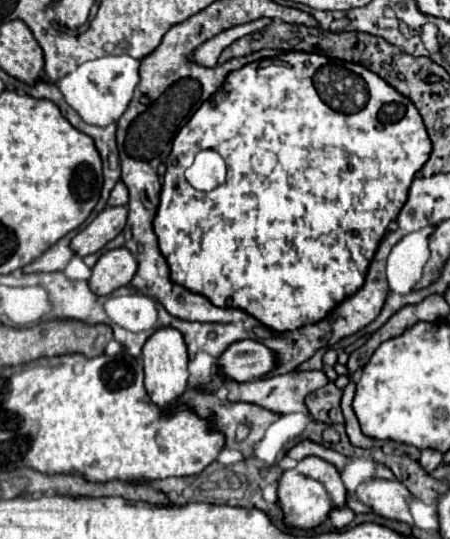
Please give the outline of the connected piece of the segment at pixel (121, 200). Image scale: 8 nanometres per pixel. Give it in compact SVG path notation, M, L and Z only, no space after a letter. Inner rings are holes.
M119 181L115 185L115 189L111 191L111 197L109 197L109 205L127 205L127 187Z

